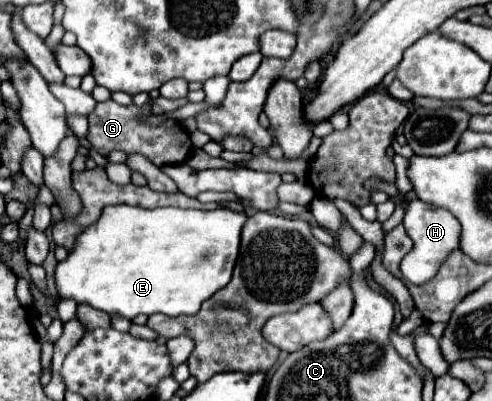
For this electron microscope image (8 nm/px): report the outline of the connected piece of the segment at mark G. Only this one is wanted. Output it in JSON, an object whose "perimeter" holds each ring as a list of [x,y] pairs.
{"perimeter":[[[112,99],[104,101],[104,103],[98,103],[96,111],[90,113],[90,117],[88,117],[88,121],[90,121],[88,141],[104,157],[110,151],[118,149],[118,151],[124,151],[128,155],[130,153],[142,153],[158,167],[168,165],[168,163],[172,163],[172,165],[174,163],[184,163],[188,159],[188,153],[192,151],[192,141],[190,141],[188,131],[182,127],[182,123],[178,123],[174,119],[168,119],[158,127],[150,127],[150,125],[144,125],[144,123],[136,121],[136,117],[144,115],[144,113],[146,113],[146,109],[140,109],[136,105],[124,107],[124,105],[114,103]]]}

